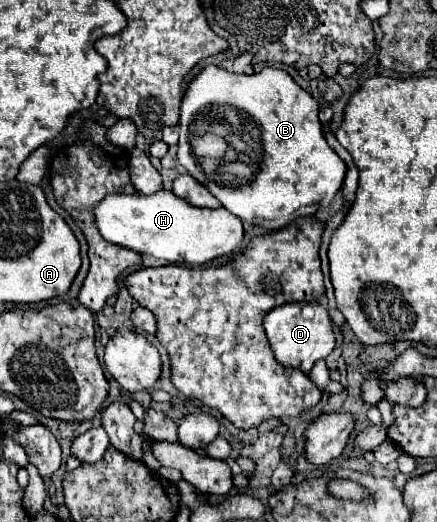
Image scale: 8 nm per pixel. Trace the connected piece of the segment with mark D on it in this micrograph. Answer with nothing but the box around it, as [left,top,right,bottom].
[264,302,334,374]

